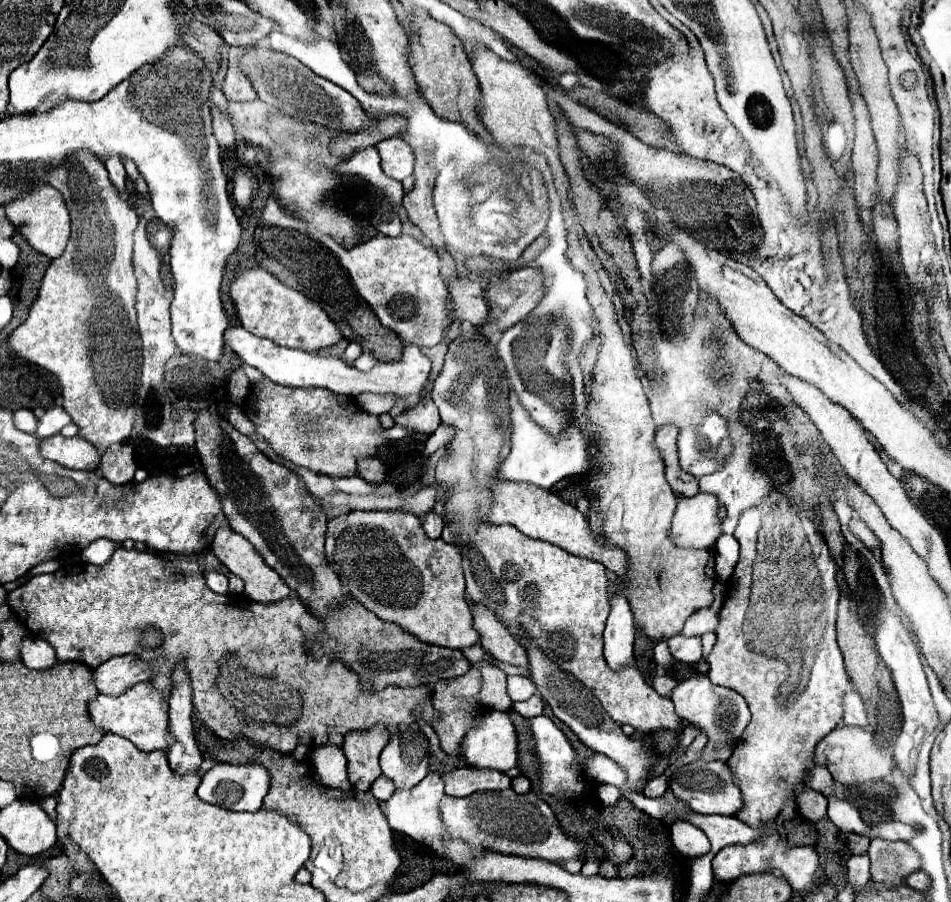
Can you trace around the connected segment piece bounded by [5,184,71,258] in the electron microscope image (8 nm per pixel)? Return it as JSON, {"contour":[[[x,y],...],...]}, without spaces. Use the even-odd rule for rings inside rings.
{"contour":[[[49,184],[37,186],[37,190],[33,190],[31,194],[27,194],[25,198],[13,200],[5,206],[7,218],[13,222],[15,228],[23,228],[27,234],[39,234],[39,238],[35,238],[35,246],[41,246],[41,254],[49,256],[49,258],[57,258],[63,254],[67,238],[69,238],[69,212],[65,208],[65,202],[61,198],[61,192],[55,190]],[[29,226],[41,226],[41,228],[29,228]]]}

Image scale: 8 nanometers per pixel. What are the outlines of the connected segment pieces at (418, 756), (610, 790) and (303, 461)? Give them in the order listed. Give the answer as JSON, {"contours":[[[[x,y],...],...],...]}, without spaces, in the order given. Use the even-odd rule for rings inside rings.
{"contours":[[[[417,724],[397,728],[379,756],[383,774],[397,788],[413,788],[427,774],[429,740]]],[[[601,786],[599,788],[599,798],[605,806],[613,806],[621,796],[623,796],[623,790],[619,790],[615,786]]],[[[263,378],[261,382],[253,384],[249,390],[249,396],[243,404],[245,414],[251,418],[251,422],[257,428],[257,434],[269,442],[269,446],[285,460],[309,468],[317,474],[327,476],[355,476],[357,466],[355,460],[359,456],[375,456],[379,450],[385,452],[385,440],[377,436],[375,432],[381,430],[381,424],[377,416],[363,412],[357,408],[355,402],[347,400],[347,396],[337,396],[335,392],[329,392],[325,388],[289,388],[273,384],[269,378]]]]}

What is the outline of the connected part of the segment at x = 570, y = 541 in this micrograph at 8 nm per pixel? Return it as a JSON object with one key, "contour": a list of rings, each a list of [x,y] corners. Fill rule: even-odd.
{"contour":[[[495,482],[493,500],[495,500],[495,504],[493,504],[493,508],[489,510],[489,516],[487,516],[487,520],[491,524],[511,524],[517,530],[521,530],[523,534],[551,542],[551,544],[563,548],[565,552],[569,552],[573,556],[581,556],[581,558],[601,562],[601,564],[605,564],[607,570],[615,572],[617,576],[625,574],[625,568],[627,568],[625,552],[621,552],[619,548],[605,546],[605,544],[597,542],[595,536],[591,536],[591,530],[589,530],[585,516],[575,506],[563,502],[555,494],[551,494],[543,488],[531,486],[531,484]]]}

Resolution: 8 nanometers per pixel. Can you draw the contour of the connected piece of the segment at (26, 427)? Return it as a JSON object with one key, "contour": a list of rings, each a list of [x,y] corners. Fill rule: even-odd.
{"contour":[[[17,410],[13,414],[13,420],[15,420],[15,426],[21,430],[21,432],[27,432],[27,434],[35,434],[37,430],[37,418],[33,412],[29,410]]]}

